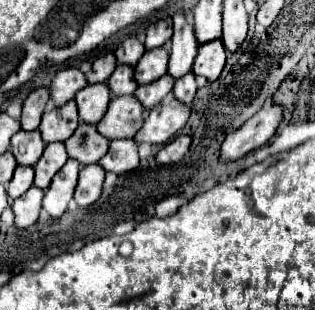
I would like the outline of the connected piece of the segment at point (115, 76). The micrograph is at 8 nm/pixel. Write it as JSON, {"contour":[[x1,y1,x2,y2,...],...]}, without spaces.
{"contour":[[119,64,115,68,115,72,109,76,107,86,111,90,113,96,125,96,125,94,133,94,137,90,137,84,133,82,133,68]]}

